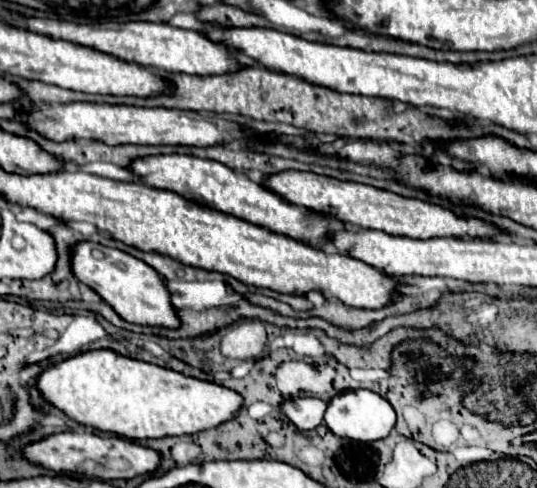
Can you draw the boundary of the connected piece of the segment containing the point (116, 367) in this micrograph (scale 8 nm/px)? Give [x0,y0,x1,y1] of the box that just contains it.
[38,349,244,441]

